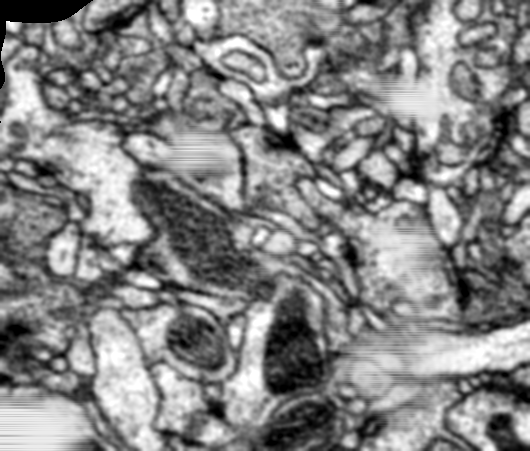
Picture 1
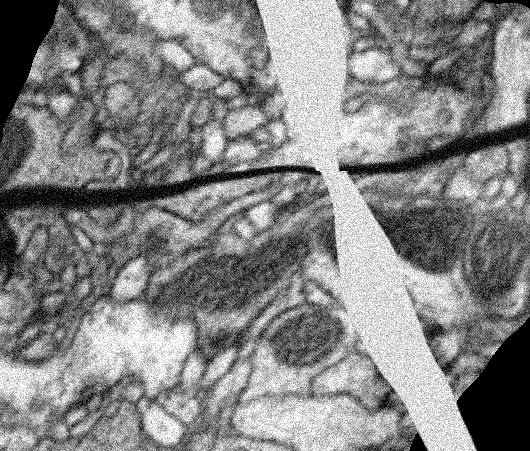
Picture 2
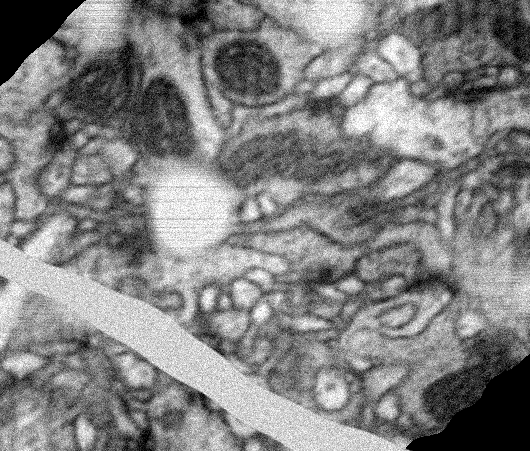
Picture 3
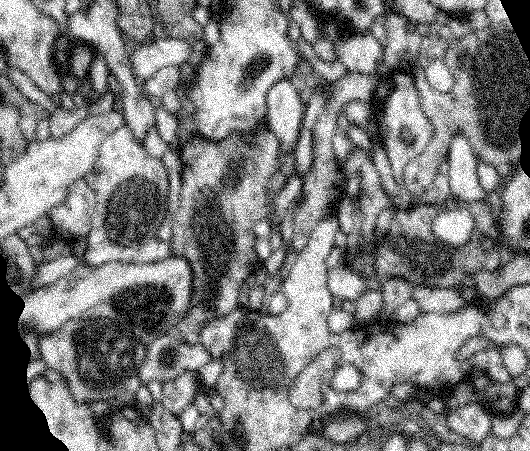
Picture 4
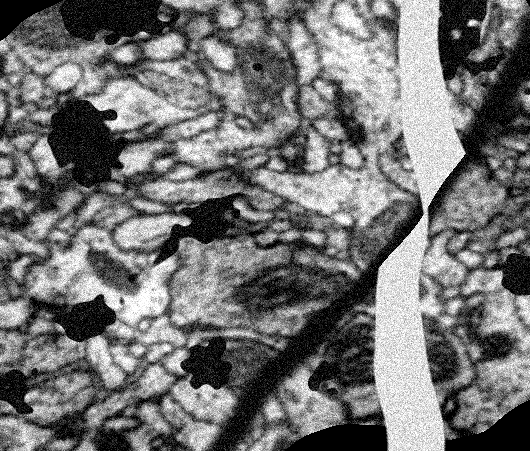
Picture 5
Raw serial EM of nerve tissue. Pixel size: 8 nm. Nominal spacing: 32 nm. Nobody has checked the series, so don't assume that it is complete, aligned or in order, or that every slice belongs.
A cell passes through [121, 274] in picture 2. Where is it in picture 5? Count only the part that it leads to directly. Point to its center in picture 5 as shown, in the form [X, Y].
[140, 232]

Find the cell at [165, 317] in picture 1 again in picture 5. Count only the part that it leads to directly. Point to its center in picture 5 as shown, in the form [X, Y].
[237, 382]

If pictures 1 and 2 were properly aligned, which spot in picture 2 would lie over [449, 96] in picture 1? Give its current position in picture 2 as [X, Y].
[215, 28]

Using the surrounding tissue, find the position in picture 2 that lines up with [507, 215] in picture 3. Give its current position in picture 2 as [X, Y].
[37, 272]

